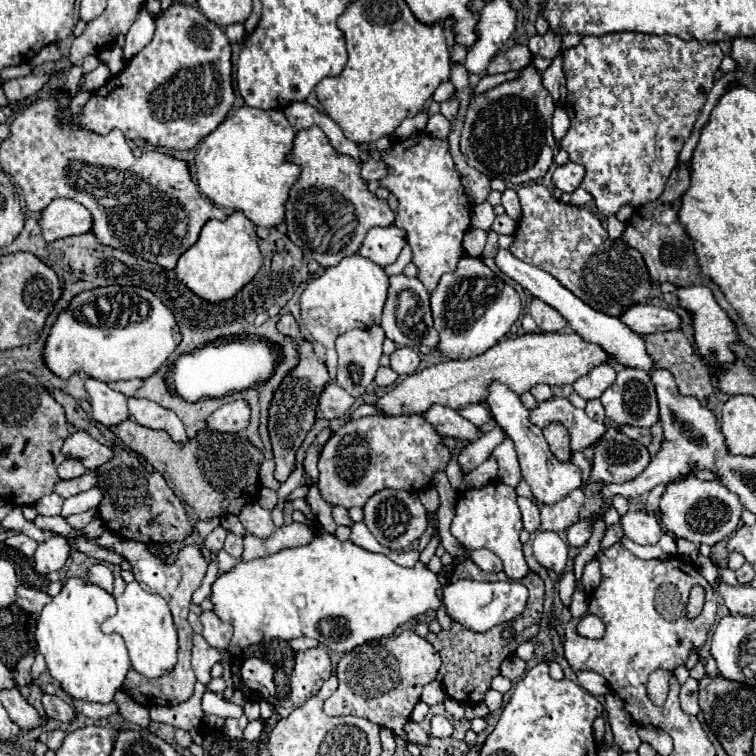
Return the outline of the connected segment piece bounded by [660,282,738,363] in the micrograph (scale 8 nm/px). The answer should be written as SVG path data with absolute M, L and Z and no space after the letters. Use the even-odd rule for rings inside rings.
M671 283L660 284L662 293L676 293L680 297L680 305L688 311L692 311L694 317L694 337L696 337L696 347L698 353L702 355L702 359L708 363L708 351L716 351L716 359L720 359L720 363L728 363L728 359L732 359L732 351L728 351L728 343L734 343L738 339L734 323L728 319L728 315L720 309L720 305L714 301L714 295L708 287L698 285L698 287L674 287Z

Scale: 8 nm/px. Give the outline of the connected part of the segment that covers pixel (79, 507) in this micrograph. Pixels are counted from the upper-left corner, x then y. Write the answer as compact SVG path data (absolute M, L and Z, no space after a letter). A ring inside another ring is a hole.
M92 487L84 493L78 493L78 495L72 495L68 499L64 499L64 505L62 505L62 517L68 517L68 515L74 515L74 513L84 513L88 509L96 509L98 503L102 499L102 491L98 487Z

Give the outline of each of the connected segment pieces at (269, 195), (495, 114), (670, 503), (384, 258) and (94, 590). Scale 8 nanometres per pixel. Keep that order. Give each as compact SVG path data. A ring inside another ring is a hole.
M236 109L198 145L196 177L200 191L220 207L242 211L254 225L266 229L280 225L290 187L302 171L296 163L288 163L294 137L296 133L280 109Z
M528 65L526 69L522 69L518 79L502 83L470 99L460 149L468 165L476 167L490 179L498 177L514 185L526 185L534 179L544 177L552 163L556 149L550 127L552 113L554 101L542 87L540 73L532 65ZM548 143L554 143L554 149Z
M688 475L682 481L668 483L666 491L660 497L660 517L666 529L672 531L676 537L694 541L696 545L714 545L732 535L732 531L736 531L738 527L742 511L742 503L720 481L702 481L696 475Z
M396 225L374 227L366 233L366 239L358 249L358 255L374 261L376 265L386 267L396 261L404 245L406 245L406 233Z
M80 577L66 579L62 591L52 599L52 603L42 609L36 627L36 641L46 659L52 679L56 679L70 697L110 703L114 693L122 687L124 677L130 669L124 639L116 633L106 635L100 629L102 621L114 613L114 597L102 587Z

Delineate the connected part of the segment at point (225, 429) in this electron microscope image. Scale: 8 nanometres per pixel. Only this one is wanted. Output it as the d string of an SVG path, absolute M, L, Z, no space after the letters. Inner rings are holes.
M232 401L216 409L208 419L206 425L210 431L220 433L238 433L248 427L250 419L250 407L246 401Z

